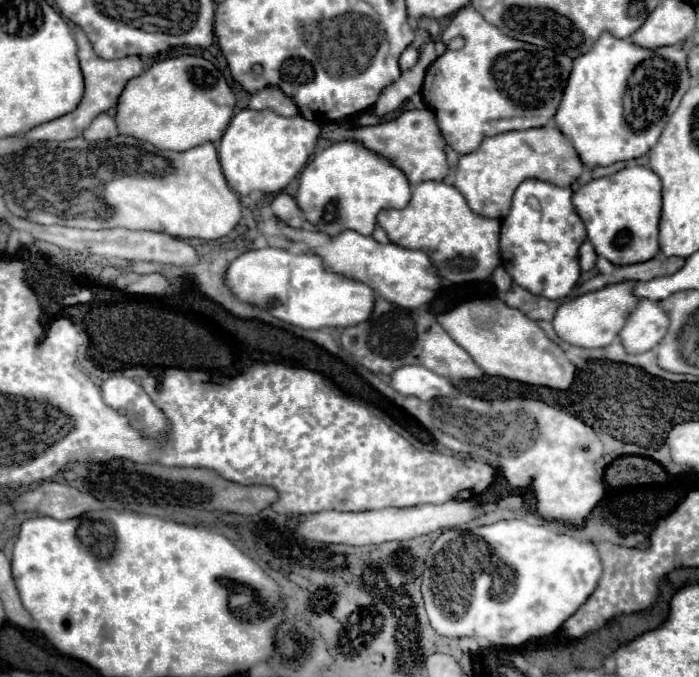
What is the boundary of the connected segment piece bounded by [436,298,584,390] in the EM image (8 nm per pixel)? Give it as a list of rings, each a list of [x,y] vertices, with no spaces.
[[[502,298],[466,300],[466,302],[456,304],[452,310],[438,314],[436,320],[472,356],[472,360],[490,376],[502,376],[502,378],[518,380],[518,382],[532,384],[532,386],[548,386],[548,388],[556,388],[556,390],[566,390],[574,382],[577,370],[584,369],[572,366],[572,362],[568,362],[566,354],[562,352],[562,348],[558,344],[554,344],[540,330],[540,326],[534,320],[526,318],[526,314],[522,314],[520,310],[510,308]]]

